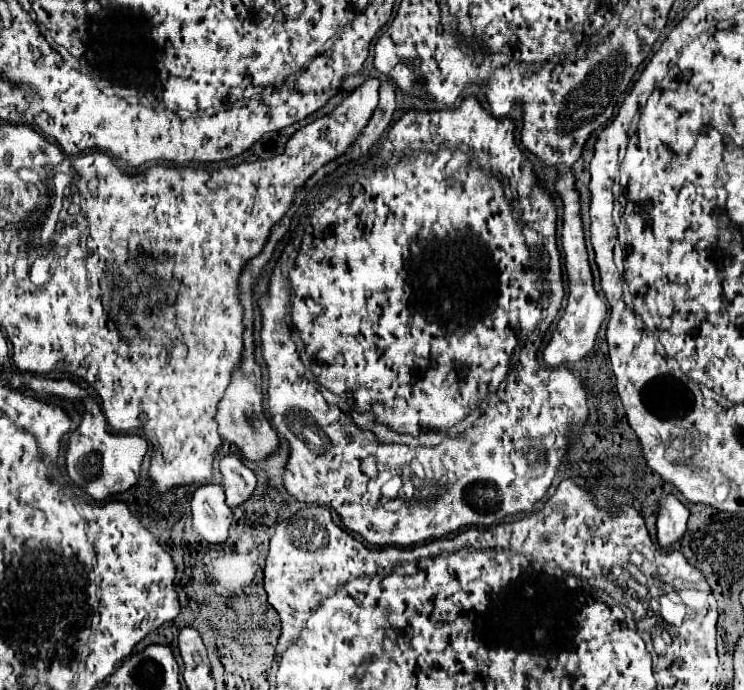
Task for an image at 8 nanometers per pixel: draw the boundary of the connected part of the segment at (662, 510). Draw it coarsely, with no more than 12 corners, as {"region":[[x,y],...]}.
{"region":[[674,494],[658,500],[660,546],[684,536],[686,506]]}

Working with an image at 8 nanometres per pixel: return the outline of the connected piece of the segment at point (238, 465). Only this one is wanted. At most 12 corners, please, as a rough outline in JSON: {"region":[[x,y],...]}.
{"region":[[238,454],[222,456],[220,474],[230,508],[252,496],[256,476]]}

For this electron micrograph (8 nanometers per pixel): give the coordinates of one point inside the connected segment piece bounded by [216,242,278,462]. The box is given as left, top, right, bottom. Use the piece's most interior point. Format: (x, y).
(240, 416)

